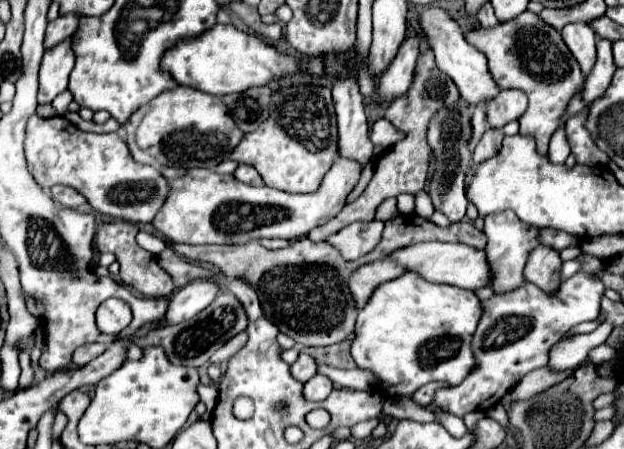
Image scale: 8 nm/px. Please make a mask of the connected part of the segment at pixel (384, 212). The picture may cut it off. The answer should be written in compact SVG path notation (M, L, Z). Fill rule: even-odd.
M386 198L378 208L376 208L376 218L380 218L380 220L388 220L388 218L396 218L396 214L398 214L398 208L396 208L396 198Z

